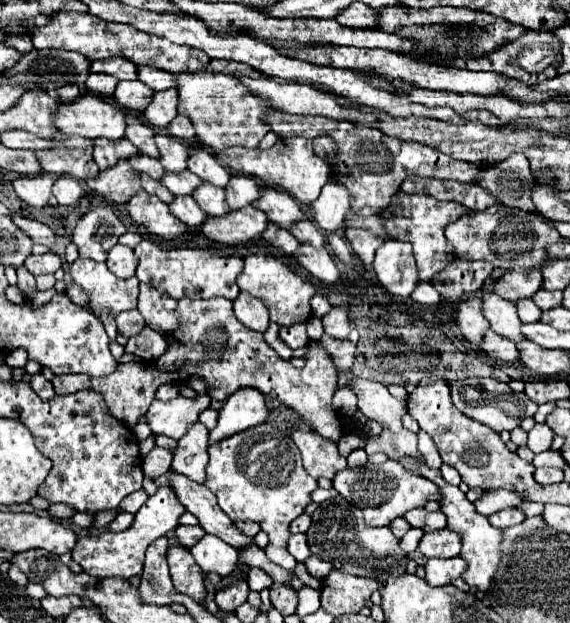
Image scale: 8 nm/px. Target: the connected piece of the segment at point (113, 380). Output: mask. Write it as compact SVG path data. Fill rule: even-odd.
M220 296L202 300L202 298L180 298L178 300L178 314L184 326L176 334L168 334L168 350L156 360L132 360L128 364L118 364L118 368L104 376L92 378L86 374L64 374L52 380L56 394L72 394L78 390L94 390L102 394L108 412L124 422L126 426L134 428L138 418L146 414L158 386L168 382L184 382L190 376L200 376L208 384L208 396L212 400L224 402L240 388L256 388L278 400L280 404L292 408L304 422L322 438L330 442L338 442L344 434L350 434L354 428L332 408L332 396L338 386L338 372L332 364L330 354L324 350L320 342L308 344L306 364L304 368L296 370L288 360L280 358L264 340L260 332L246 328L232 310L232 302ZM202 338L226 338L226 342L204 342ZM194 344L218 344L220 356L212 356L214 352L206 348L206 354L198 362L190 362L194 358Z

